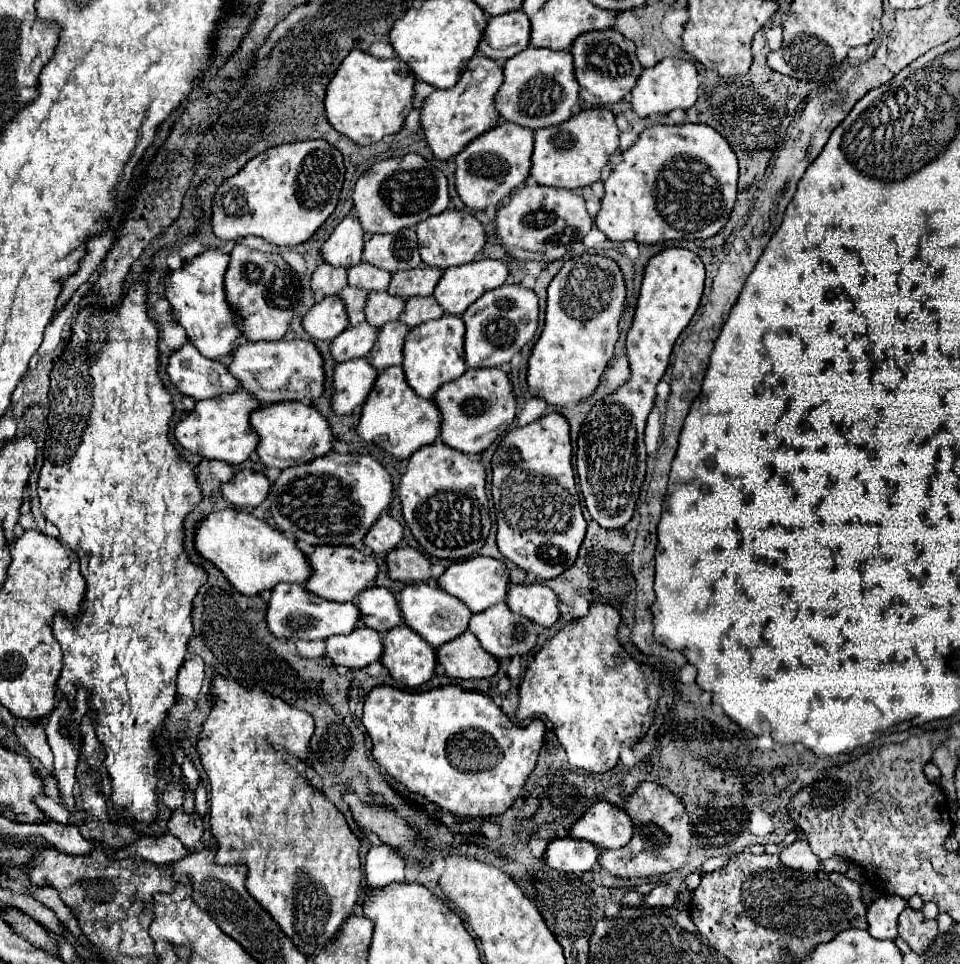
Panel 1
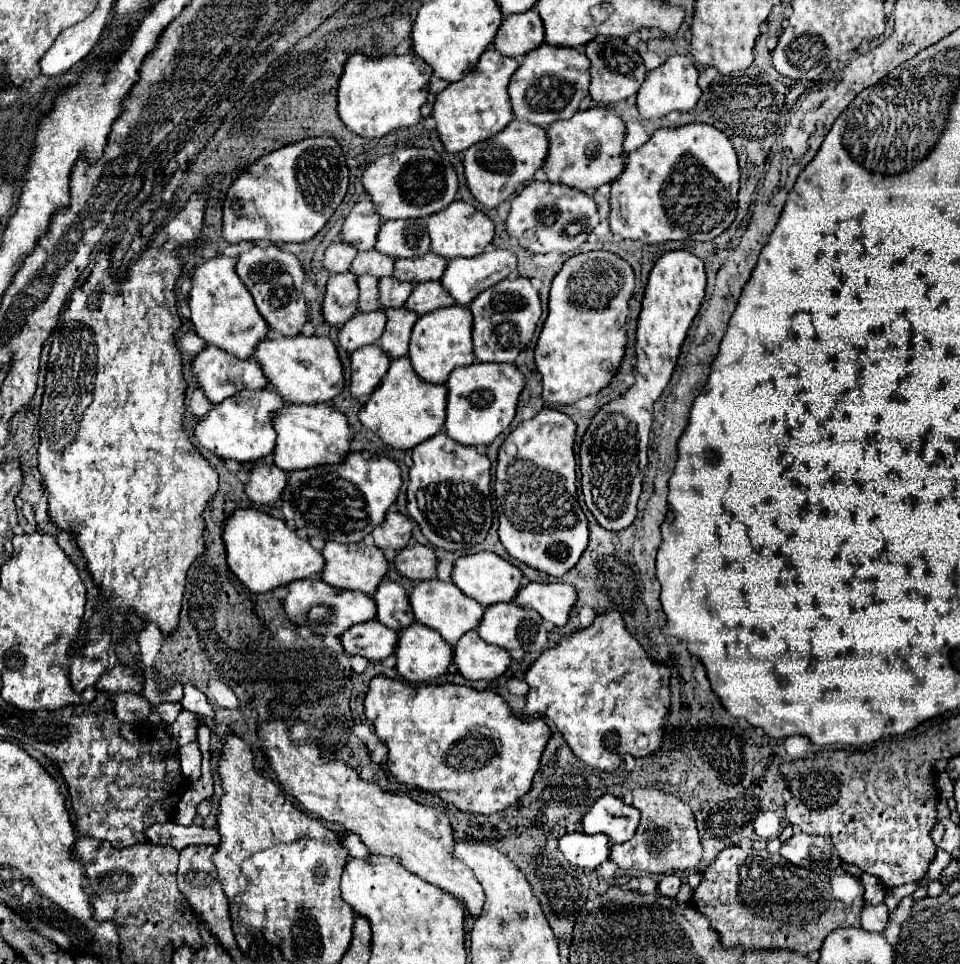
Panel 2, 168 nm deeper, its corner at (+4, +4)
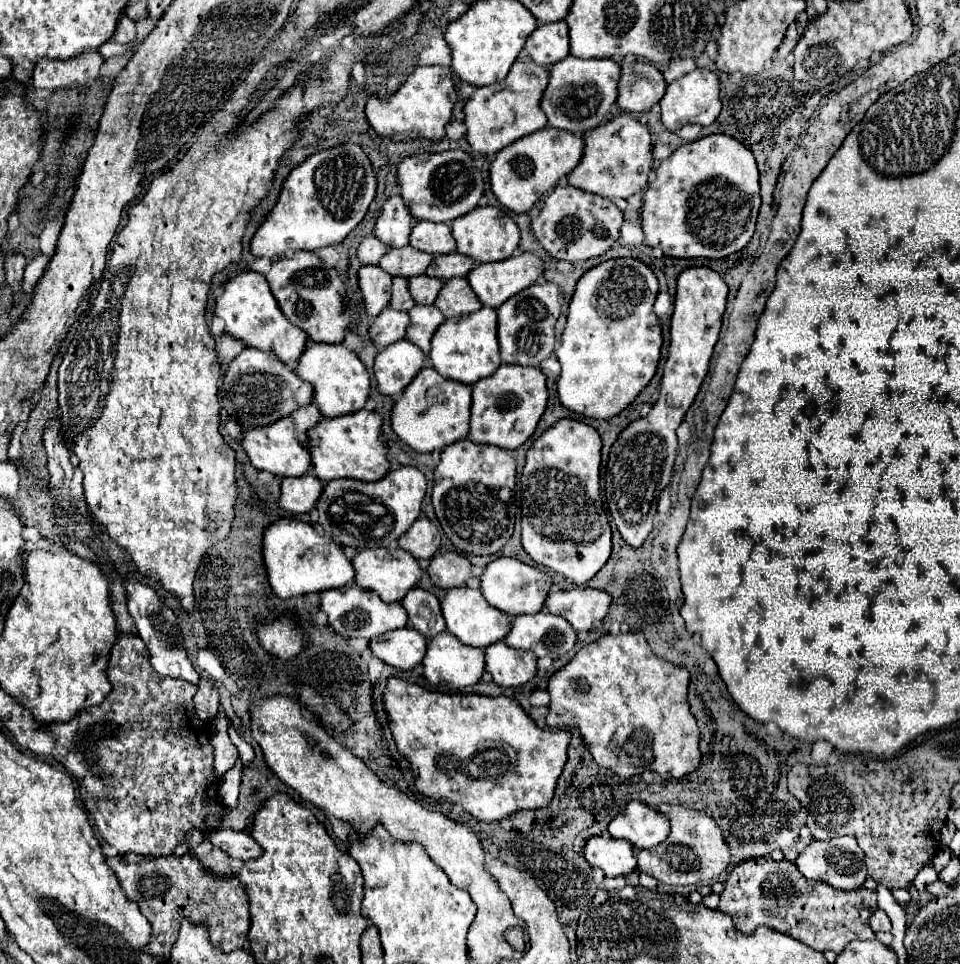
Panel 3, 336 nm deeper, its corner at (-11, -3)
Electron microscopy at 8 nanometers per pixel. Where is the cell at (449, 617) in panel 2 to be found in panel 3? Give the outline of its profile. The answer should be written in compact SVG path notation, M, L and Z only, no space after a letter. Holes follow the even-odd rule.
M468 586L452 588L446 592L442 600L442 614L446 620L446 630L452 632L460 642L476 648L488 648L490 644L496 644L504 640L512 630L512 616L490 606L480 590L474 590Z

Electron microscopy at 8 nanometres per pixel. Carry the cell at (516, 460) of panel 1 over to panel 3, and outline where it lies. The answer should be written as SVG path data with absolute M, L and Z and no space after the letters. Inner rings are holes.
M562 418L550 426L526 452L526 466L522 472L522 544L528 556L562 576L576 586L584 586L608 562L612 552L612 530L600 498L600 462L602 440L596 428L574 418Z

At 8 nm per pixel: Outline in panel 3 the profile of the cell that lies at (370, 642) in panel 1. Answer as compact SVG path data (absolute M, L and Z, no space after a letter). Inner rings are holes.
M408 626L372 638L370 648L382 662L398 670L412 670L426 654L426 636Z

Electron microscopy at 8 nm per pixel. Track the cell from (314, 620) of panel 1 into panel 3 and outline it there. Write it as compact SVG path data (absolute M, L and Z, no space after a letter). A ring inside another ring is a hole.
M348 584L344 588L334 588L334 590L324 590L324 592L320 592L320 598L322 598L320 608L328 614L330 626L346 638L360 636L360 638L370 640L372 636L380 636L384 632L398 630L408 624L408 614L400 602L386 604L380 600L380 596L376 596L376 592L360 588L356 584Z

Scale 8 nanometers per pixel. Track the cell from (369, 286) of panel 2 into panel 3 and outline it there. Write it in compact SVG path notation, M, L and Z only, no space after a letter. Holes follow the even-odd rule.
M396 276L396 278L394 278L390 306L392 306L392 308L396 308L396 310L404 310L404 312L416 306L414 298L410 296L410 290L408 290L408 280L406 280L406 278L400 278L400 276Z

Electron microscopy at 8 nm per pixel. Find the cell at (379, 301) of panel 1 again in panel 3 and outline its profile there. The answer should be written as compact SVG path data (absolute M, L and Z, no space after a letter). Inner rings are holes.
M414 276L410 278L410 292L416 300L416 304L434 304L438 292L442 290L442 280L440 278L432 278L432 276Z

